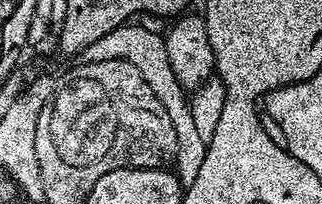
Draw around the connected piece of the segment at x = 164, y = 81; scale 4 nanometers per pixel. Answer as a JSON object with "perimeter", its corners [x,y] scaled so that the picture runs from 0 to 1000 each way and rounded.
{"perimeter":[[[398,103],[379,113],[363,142],[326,162],[323,181],[301,181],[307,230],[273,230],[283,240],[283,309],[289,299],[339,299],[342,289],[373,289],[401,299],[438,377],[450,377],[450,417],[475,436],[475,461],[488,471],[488,495],[512,515],[512,554],[525,554],[525,593],[537,593],[537,652],[550,662],[550,750],[537,804],[550,843],[559,897],[571,922],[599,907],[599,882],[612,873],[612,843],[624,828],[624,789],[637,789],[643,701],[621,676],[612,652],[609,608],[590,554],[593,495],[584,451],[550,397],[537,363],[537,319],[525,319],[525,260],[512,240],[512,186],[481,152],[466,152],[457,132],[429,132],[429,108]]]}

